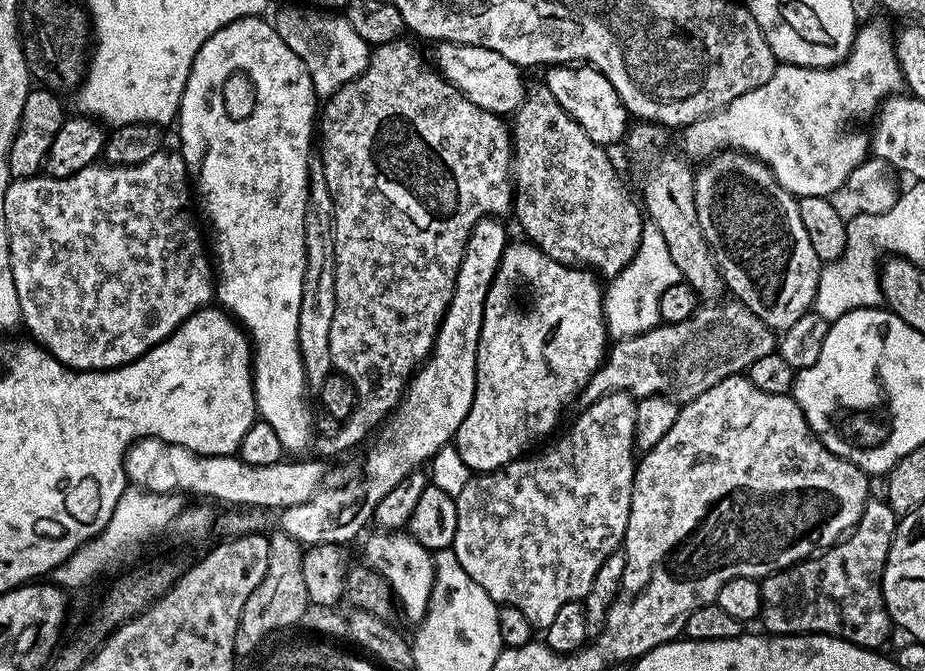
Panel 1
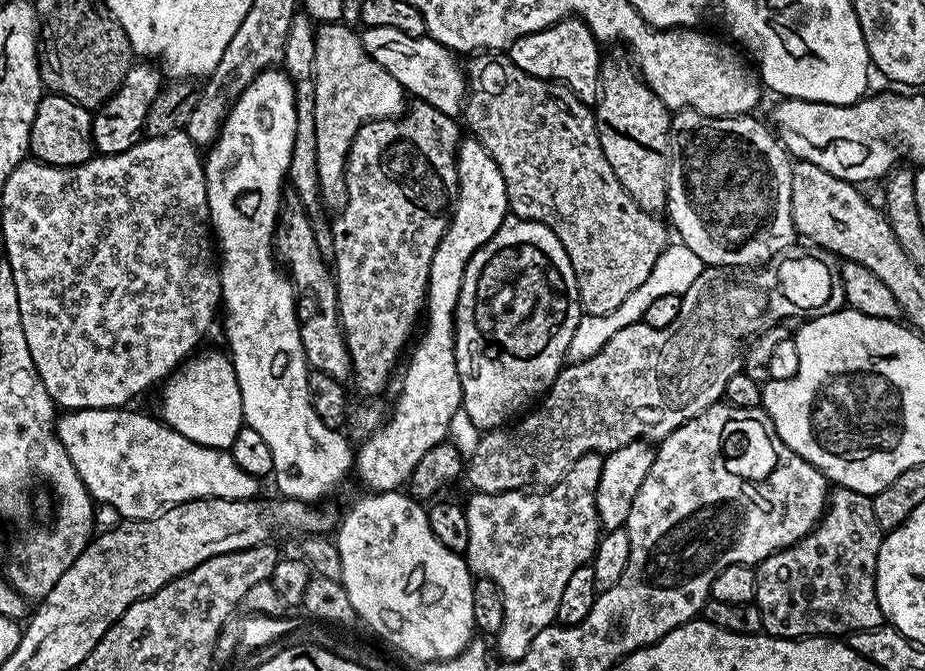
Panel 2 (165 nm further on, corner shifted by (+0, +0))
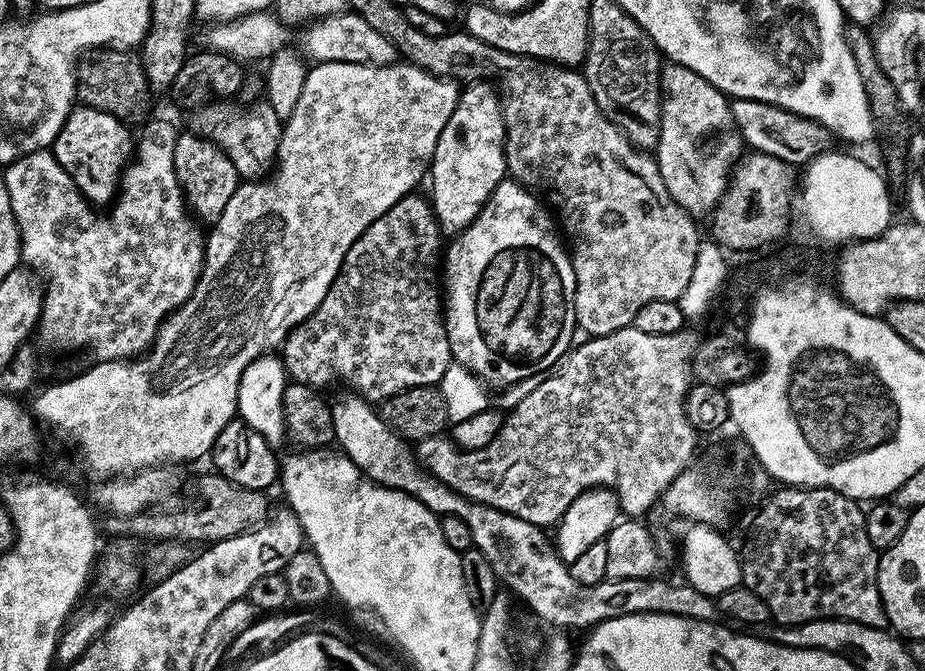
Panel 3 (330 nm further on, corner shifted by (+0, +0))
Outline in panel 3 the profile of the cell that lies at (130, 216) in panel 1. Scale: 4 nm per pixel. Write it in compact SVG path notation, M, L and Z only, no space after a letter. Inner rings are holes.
M152 120L148 129L138 136L138 151L134 159L125 168L123 176L120 177L120 187L114 203L107 209L108 216L99 216L97 209L85 200L83 194L74 186L70 174L62 170L62 166L52 155L51 151L41 150L31 152L22 158L18 158L13 164L3 169L2 178L6 182L6 190L10 190L10 210L14 210L16 225L20 231L20 258L29 269L35 270L42 277L44 285L44 305L40 310L40 323L38 325L38 337L48 352L89 352L93 361L101 360L130 360L152 347L156 335L164 325L168 315L177 312L194 292L194 286L204 269L204 245L206 243L205 233L200 233L201 225L194 219L185 203L184 192L180 188L178 175L174 168L174 146L178 128L175 128L168 120Z

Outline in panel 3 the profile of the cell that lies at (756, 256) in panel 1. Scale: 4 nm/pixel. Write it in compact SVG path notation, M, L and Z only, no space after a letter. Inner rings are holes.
M665 63L660 69L660 94L660 140L654 149L656 165L673 202L693 217L700 218L704 211L705 215L715 208L724 195L740 157L745 155L746 145L732 117L729 97L694 70Z

